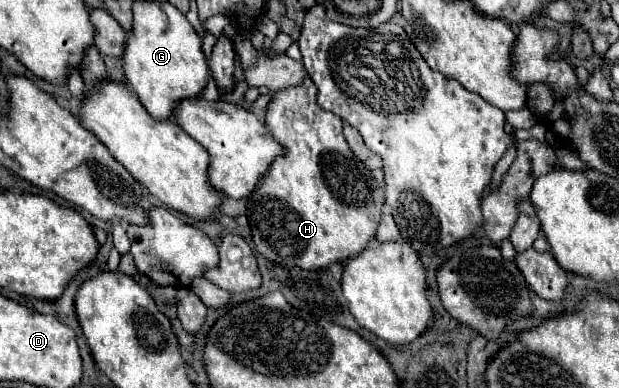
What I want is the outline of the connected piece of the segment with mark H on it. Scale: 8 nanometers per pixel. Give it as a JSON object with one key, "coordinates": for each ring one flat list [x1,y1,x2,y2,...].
{"coordinates":[[310,79,298,87,274,93,266,113,266,125,270,127,270,133,274,133,274,139,286,149,286,155,272,163,268,175,264,175,260,185,248,197,248,221,256,251,284,269,300,267,306,271,320,271,328,269,330,263,348,261,362,253,376,237,382,217,384,191,378,187,370,169,366,169,366,165,348,147,342,135,342,119,322,109,316,95,318,89]]}

